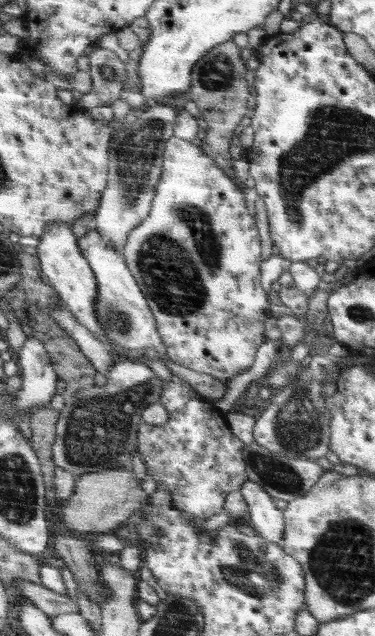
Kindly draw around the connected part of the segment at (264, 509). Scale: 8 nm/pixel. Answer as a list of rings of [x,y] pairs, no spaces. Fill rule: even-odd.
[[[247,480],[239,492],[247,502],[250,515],[250,532],[264,537],[273,543],[280,542],[285,527],[283,510],[278,509],[274,504],[274,499],[255,482]]]

